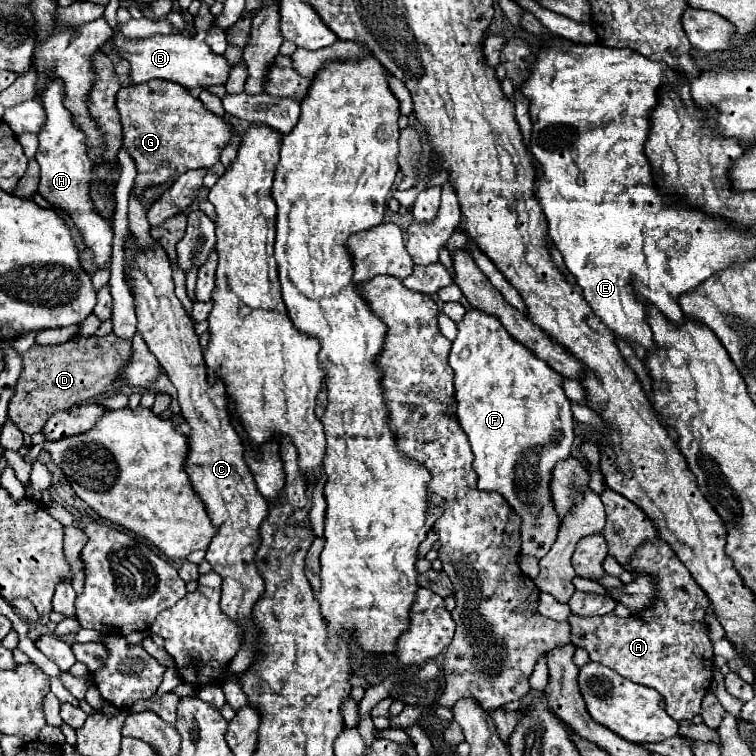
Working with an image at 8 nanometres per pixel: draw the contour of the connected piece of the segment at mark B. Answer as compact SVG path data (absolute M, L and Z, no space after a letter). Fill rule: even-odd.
M201 27L195 37L191 35L155 35L147 39L129 41L121 33L113 33L109 39L117 43L117 51L131 63L131 79L133 83L147 83L151 79L165 79L179 83L193 89L207 89L211 85L225 85L231 73L231 63L225 59L225 55L217 55L211 51L211 47L201 39Z

